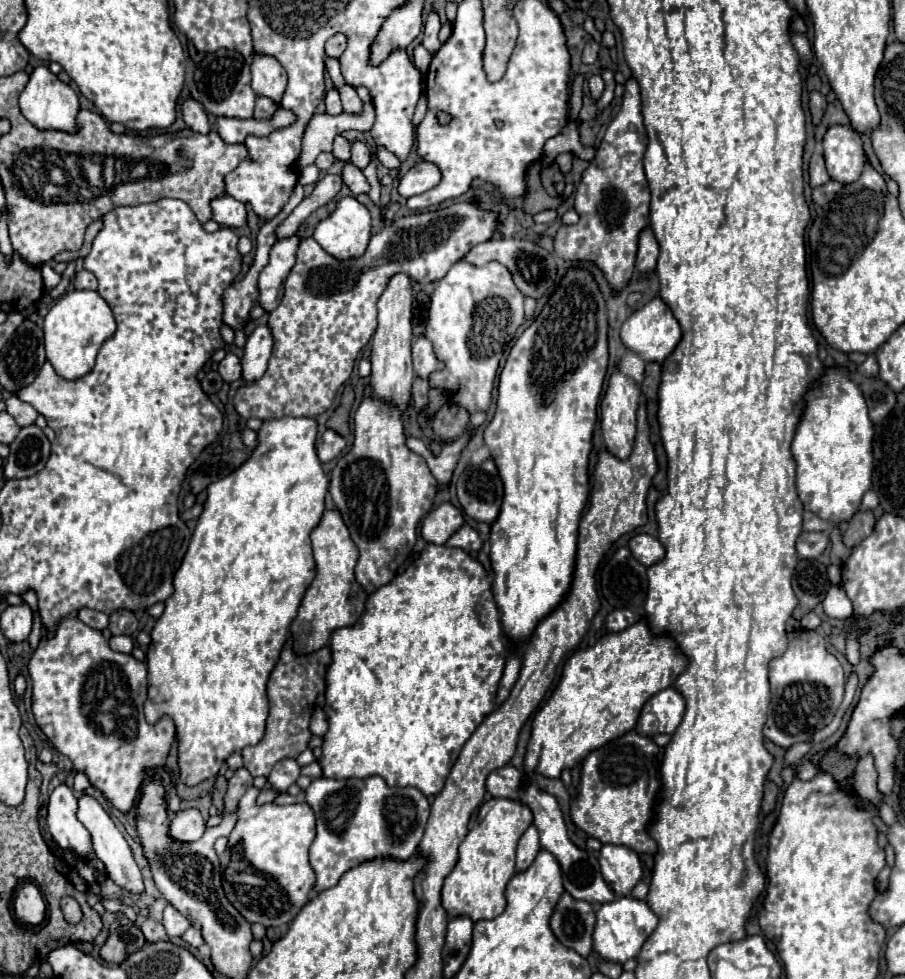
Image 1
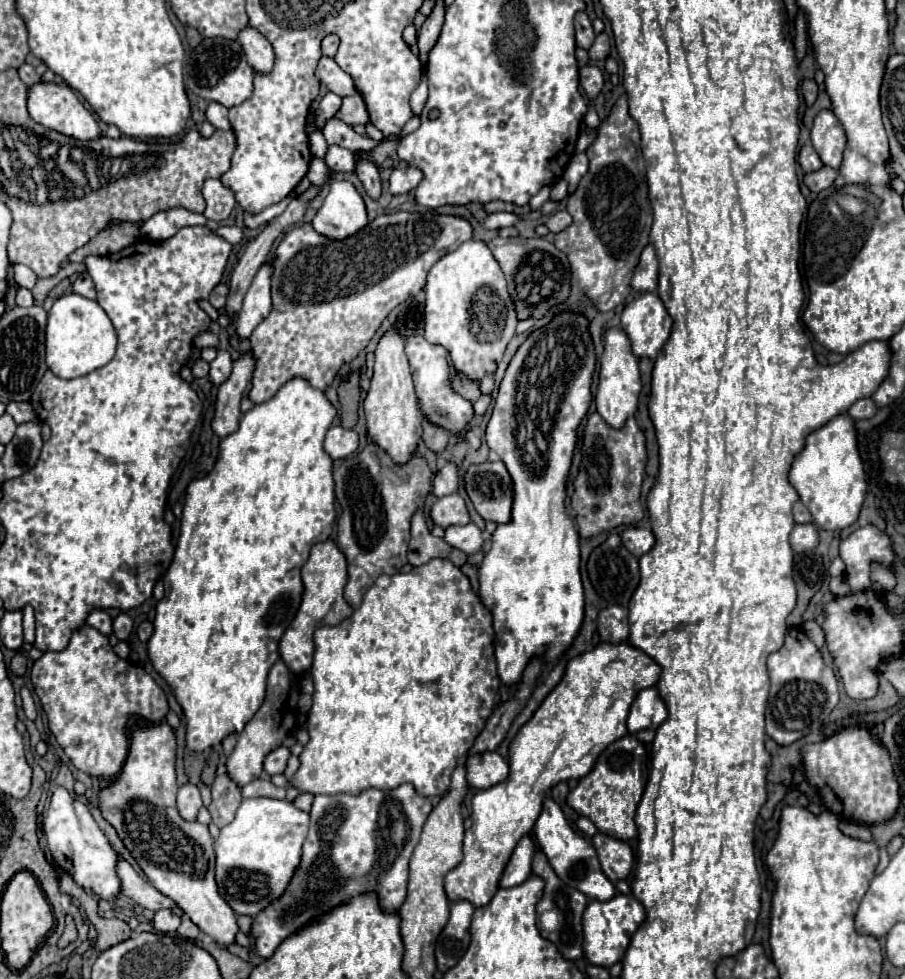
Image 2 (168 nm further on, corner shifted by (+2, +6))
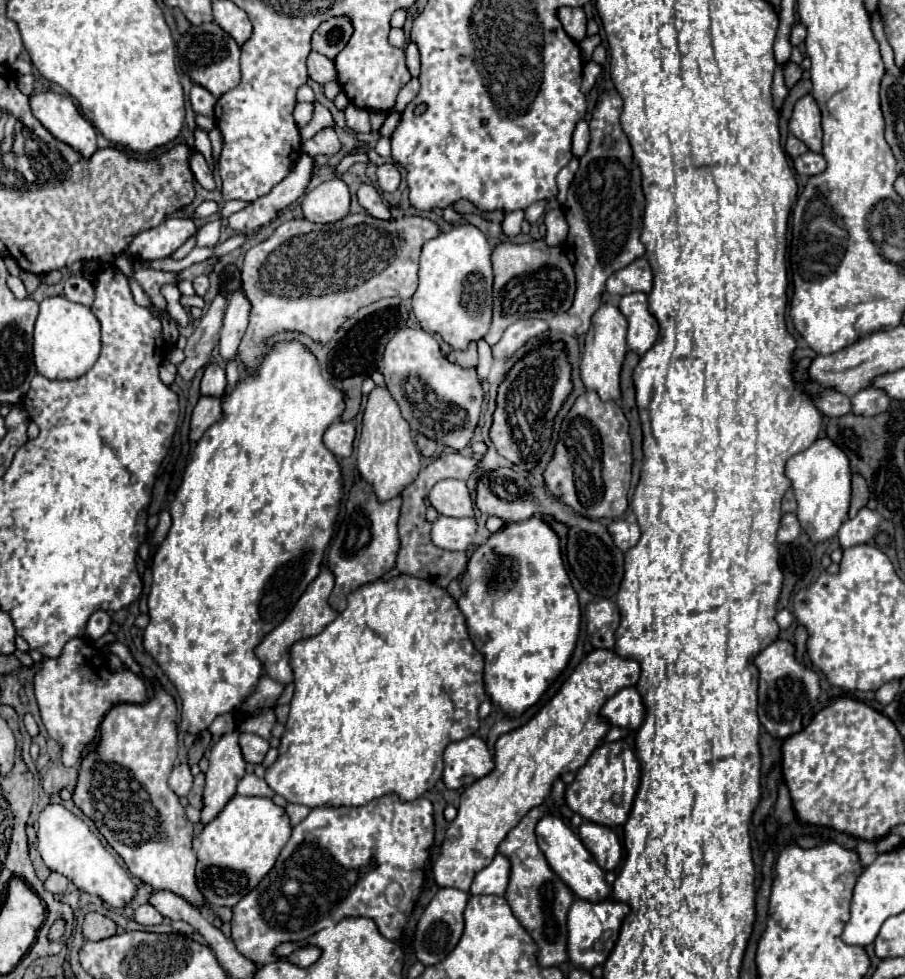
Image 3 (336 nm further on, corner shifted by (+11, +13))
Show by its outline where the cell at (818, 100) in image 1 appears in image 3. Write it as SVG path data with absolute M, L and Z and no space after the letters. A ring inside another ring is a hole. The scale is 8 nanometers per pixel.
M789 63L785 67L785 85L791 89L799 79L801 79L801 67L795 63Z

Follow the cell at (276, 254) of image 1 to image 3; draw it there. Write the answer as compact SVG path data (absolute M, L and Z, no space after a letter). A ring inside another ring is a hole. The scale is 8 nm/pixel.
M241 287L235 289L235 293L229 297L229 307L225 313L221 341L219 341L219 353L227 361L225 371L227 371L227 387L229 389L237 387L237 383L241 381L237 365L235 365L235 357L237 357L237 347L241 343L241 337L249 323L249 311L251 311L249 299L245 299L245 293L241 291Z

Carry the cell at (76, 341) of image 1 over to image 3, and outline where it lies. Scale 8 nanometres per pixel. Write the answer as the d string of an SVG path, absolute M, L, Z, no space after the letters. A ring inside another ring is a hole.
M65 295L47 297L41 301L39 317L33 335L33 359L37 373L49 379L77 379L87 373L101 351L101 325L91 307L73 303Z

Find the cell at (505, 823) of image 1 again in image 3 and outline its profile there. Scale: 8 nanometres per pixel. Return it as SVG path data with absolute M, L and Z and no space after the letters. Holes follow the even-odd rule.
M595 649L581 659L561 689L523 727L497 739L495 769L463 791L459 813L445 833L439 859L433 865L437 887L455 887L469 893L473 877L493 861L505 835L525 813L543 805L553 779L567 771L575 773L587 763L609 731L609 721L599 713L601 707L619 689L635 685L639 671L637 661L619 657L613 649Z

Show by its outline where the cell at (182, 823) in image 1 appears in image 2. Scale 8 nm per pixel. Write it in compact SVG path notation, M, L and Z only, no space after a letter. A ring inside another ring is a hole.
M184 784L178 788L178 812L186 820L196 820L198 810L202 808L200 790L194 784Z

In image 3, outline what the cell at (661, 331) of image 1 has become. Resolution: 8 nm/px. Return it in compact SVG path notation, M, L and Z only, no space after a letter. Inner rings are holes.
M645 293L623 295L619 301L619 309L629 323L627 331L629 349L633 349L639 355L647 353L659 335L657 319L651 315L647 305L647 295Z

